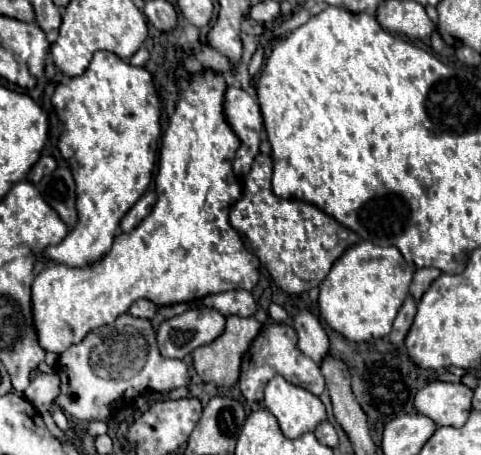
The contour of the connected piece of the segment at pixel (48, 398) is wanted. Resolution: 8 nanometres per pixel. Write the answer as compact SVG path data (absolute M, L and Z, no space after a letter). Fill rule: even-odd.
M39 373L31 379L31 385L23 393L39 413L45 413L59 395L59 377L57 373Z

